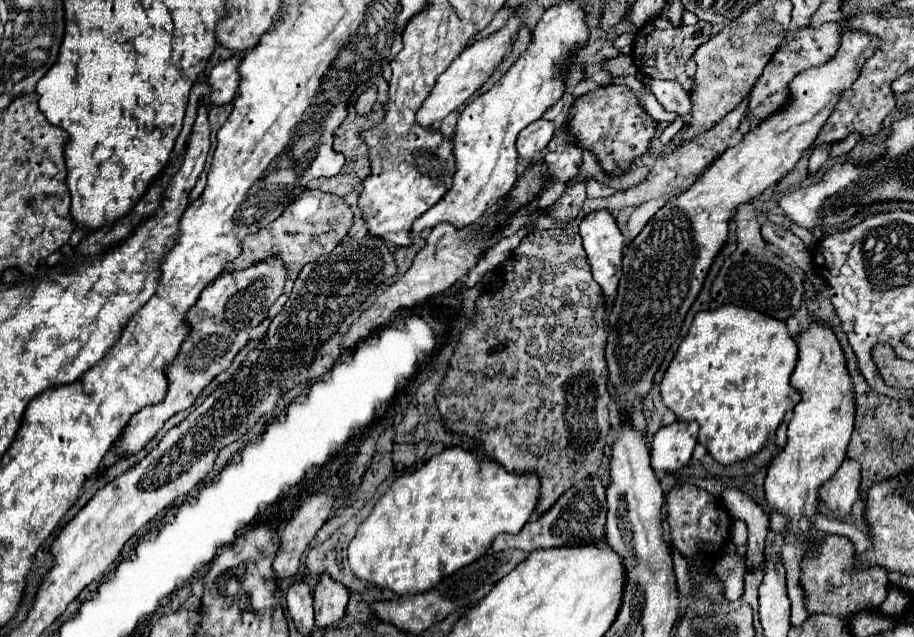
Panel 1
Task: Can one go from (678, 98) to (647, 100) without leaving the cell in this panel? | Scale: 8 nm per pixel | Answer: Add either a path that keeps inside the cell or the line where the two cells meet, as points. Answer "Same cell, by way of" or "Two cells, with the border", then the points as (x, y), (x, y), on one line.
Two cells, with the border (644, 86), (650, 88), (658, 103), (666, 111), (677, 113), (679, 118)

